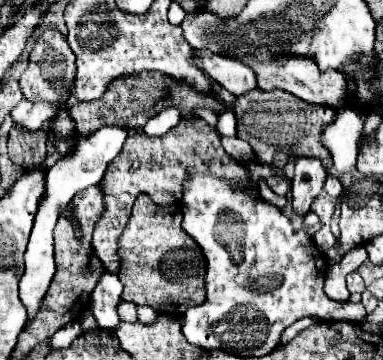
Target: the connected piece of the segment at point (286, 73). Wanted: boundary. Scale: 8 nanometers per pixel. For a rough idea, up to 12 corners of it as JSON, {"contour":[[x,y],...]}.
{"contour":[[312,60],[250,64],[260,90],[346,108],[346,76]]}

